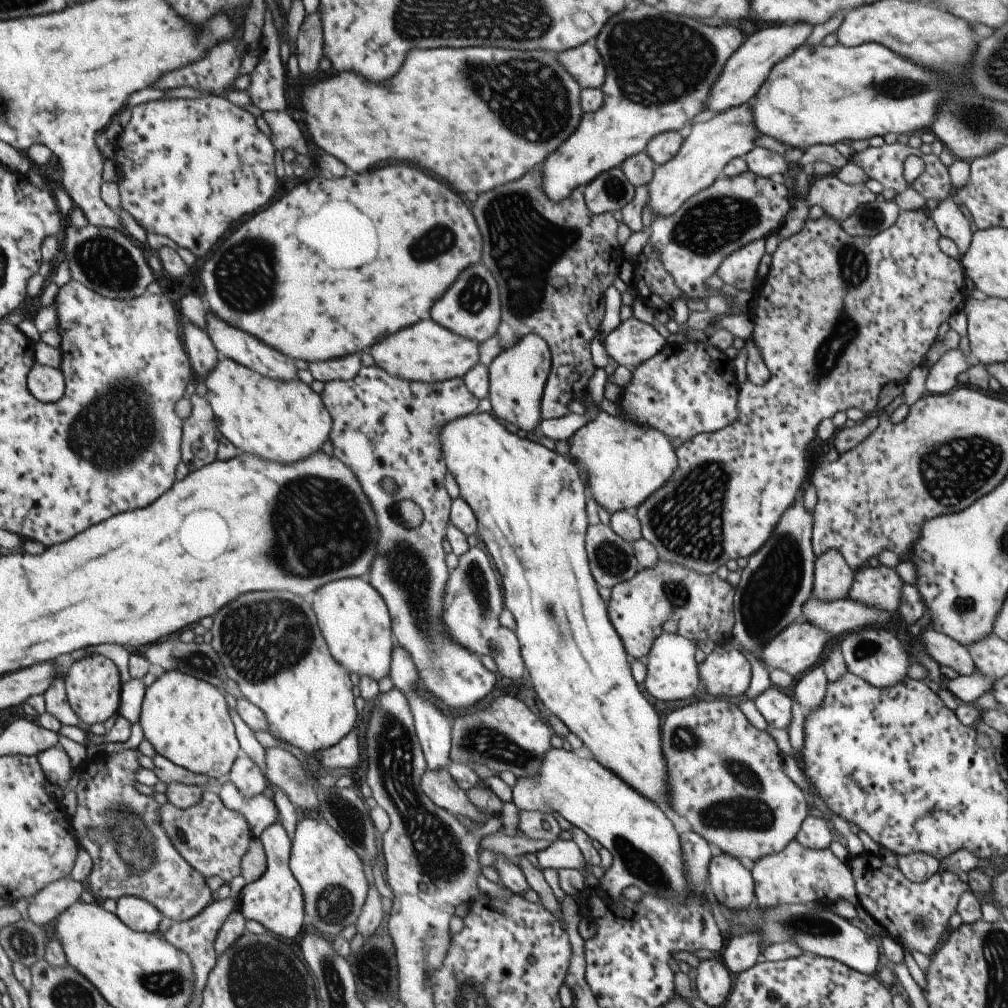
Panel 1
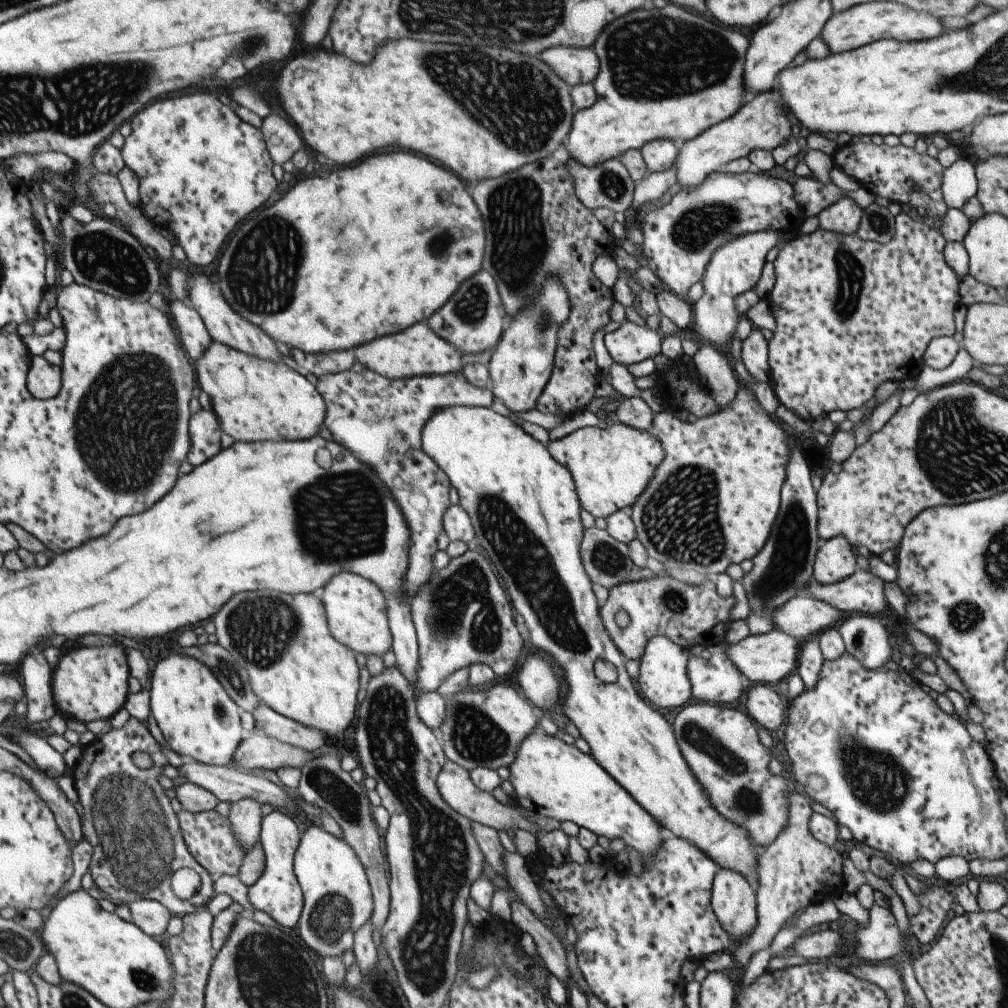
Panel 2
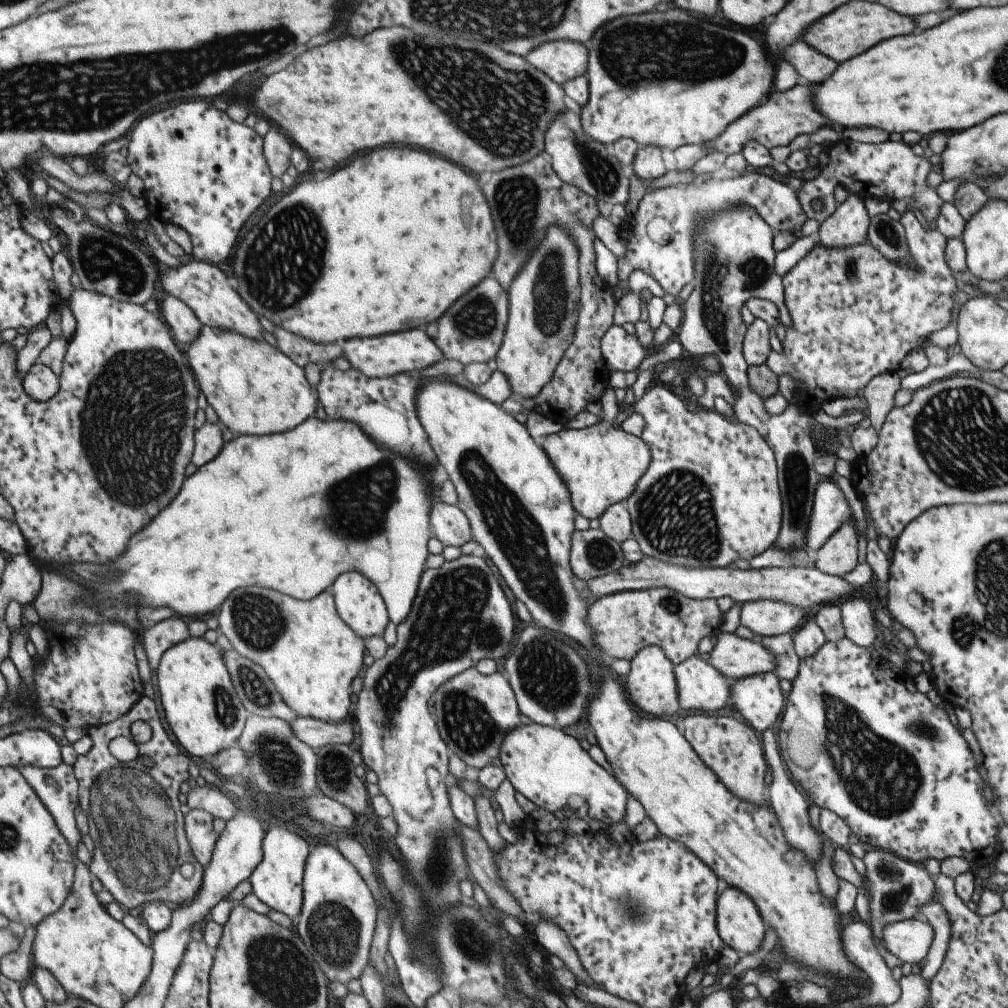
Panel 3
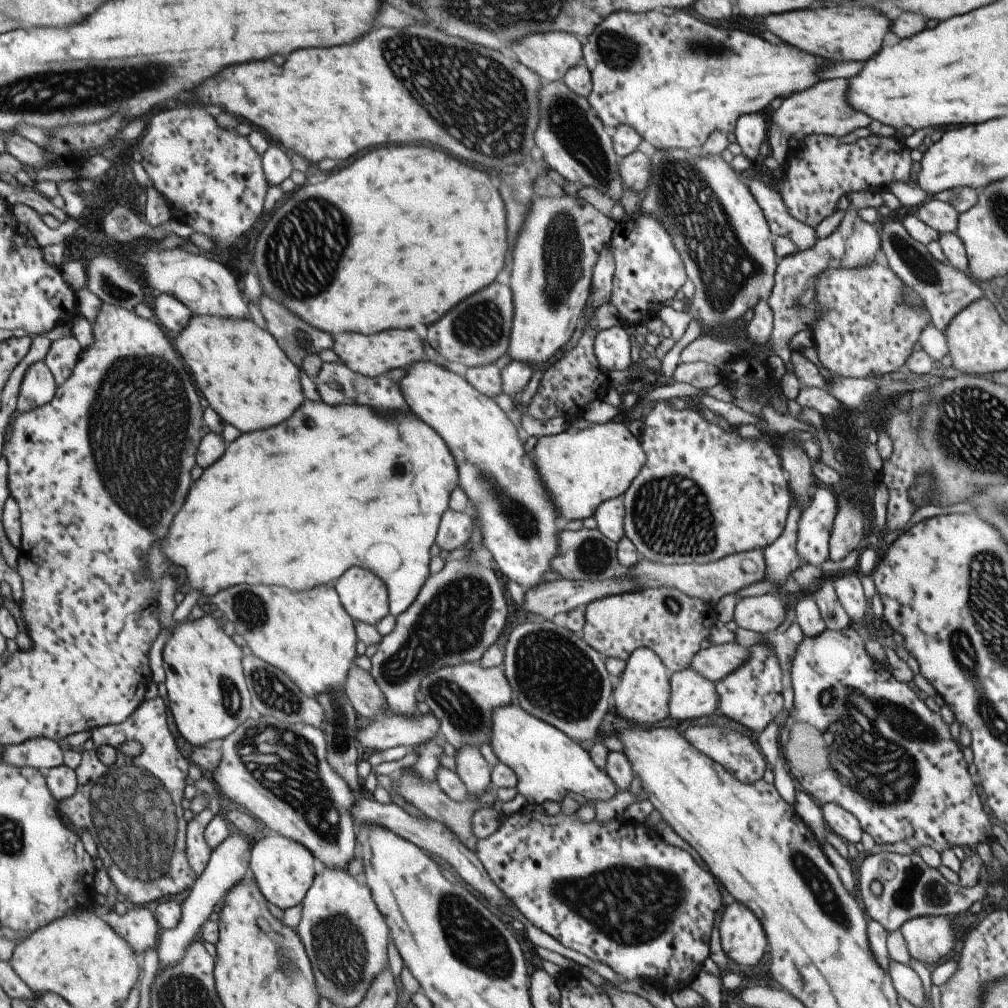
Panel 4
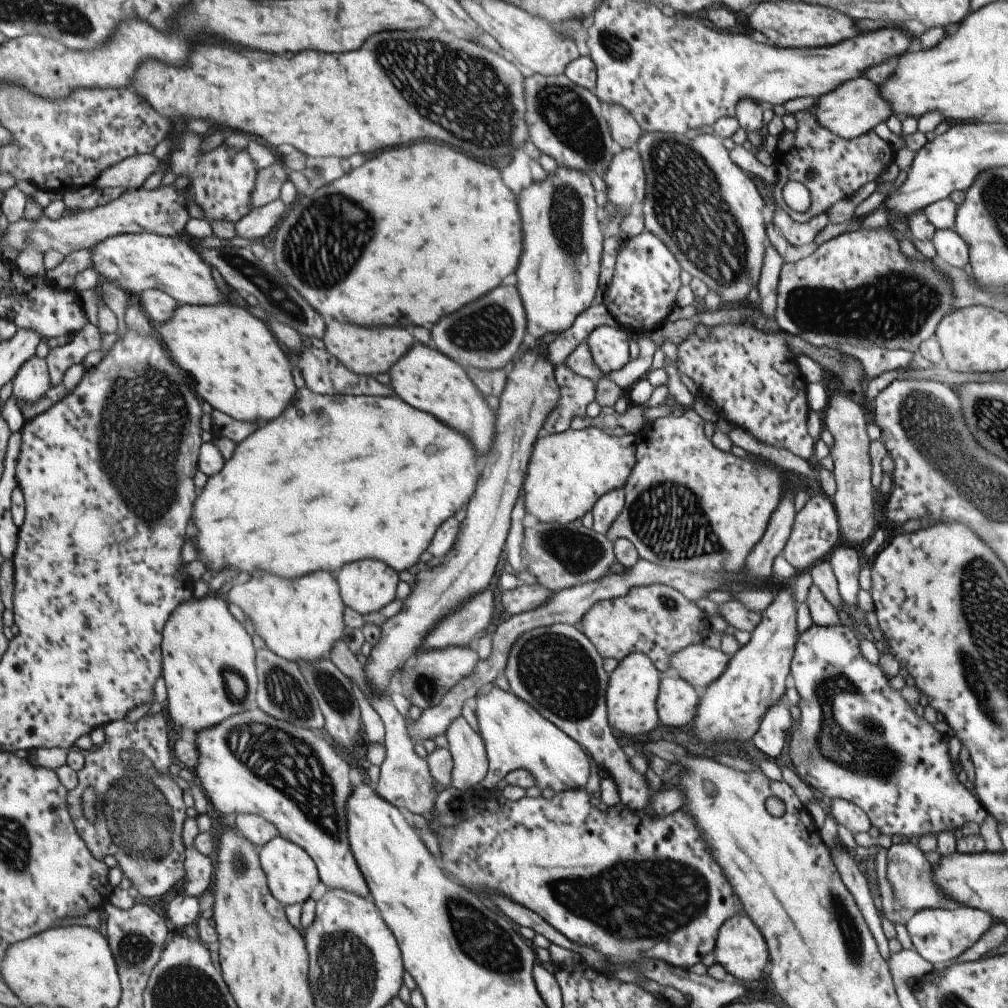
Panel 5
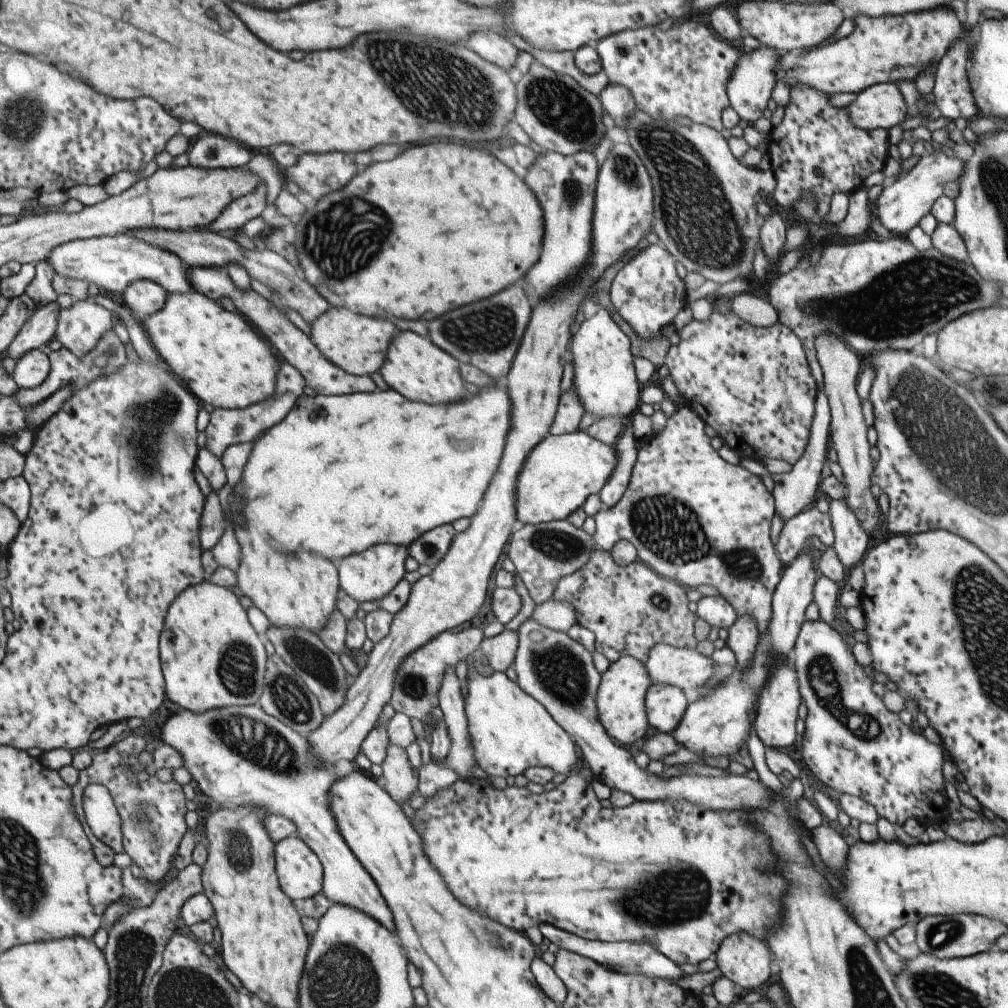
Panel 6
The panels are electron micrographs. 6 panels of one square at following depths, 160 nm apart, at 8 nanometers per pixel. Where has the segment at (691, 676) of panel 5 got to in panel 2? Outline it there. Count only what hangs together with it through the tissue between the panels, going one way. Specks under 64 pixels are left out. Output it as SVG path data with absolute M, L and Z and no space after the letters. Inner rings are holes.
M771 629L760 635L747 635L735 643L727 643L723 640L721 644L731 664L734 664L749 682L765 683L774 687L778 681L785 680L790 672L796 670L801 642L781 631Z

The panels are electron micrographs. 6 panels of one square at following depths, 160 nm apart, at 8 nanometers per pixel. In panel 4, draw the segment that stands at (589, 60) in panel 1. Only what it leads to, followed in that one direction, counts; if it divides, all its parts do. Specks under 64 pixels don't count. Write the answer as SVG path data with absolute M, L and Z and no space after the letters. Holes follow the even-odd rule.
M569 32L527 34L511 42L511 52L542 82L562 80L569 68L582 61L582 45Z

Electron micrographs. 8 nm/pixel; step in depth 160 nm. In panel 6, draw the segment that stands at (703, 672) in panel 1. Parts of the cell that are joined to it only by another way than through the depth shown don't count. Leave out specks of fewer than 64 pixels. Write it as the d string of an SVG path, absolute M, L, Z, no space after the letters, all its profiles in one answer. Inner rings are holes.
M653 685L647 687L644 711L649 726L659 733L670 733L681 720L687 702L679 687Z

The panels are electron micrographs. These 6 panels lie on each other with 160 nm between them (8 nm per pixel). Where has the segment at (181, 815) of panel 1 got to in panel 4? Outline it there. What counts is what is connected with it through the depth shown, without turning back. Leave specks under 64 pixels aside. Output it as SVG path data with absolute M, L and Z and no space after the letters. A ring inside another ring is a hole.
M206 804L205 809L199 814L195 814L195 817L188 823L187 855L191 867L198 876L207 871L207 866L212 858L213 848L211 848L211 844L207 844L205 841L205 828L213 818L215 815Z

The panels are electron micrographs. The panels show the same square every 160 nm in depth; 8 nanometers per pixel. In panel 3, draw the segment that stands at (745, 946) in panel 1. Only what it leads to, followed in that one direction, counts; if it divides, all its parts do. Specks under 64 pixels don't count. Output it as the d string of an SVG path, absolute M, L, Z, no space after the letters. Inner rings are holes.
M766 728L762 734L762 753L766 760L766 765L769 766L769 770L772 772L772 781L769 784L768 802L770 807L775 813L776 820L780 824L782 831L784 832L785 840L797 850L804 852L806 859L813 863L818 861L822 857L822 837L818 835L818 832L810 825L808 819L808 805L805 802L805 798L801 796L799 790L795 788L795 784L789 780L789 776L785 774L783 770L783 763L777 753L777 742L775 742L775 736L770 728Z

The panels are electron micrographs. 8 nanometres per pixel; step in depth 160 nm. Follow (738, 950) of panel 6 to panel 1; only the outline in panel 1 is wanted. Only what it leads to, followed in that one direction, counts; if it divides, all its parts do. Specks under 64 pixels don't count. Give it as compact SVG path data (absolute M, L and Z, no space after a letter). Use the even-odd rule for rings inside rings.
M729 854L711 857L706 874L716 902L729 911L743 911L754 895L751 873Z

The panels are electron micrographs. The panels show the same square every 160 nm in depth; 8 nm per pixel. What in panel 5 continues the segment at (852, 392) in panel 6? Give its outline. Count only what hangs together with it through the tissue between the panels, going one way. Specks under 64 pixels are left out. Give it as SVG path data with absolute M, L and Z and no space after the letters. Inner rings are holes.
M835 392L823 411L823 424L833 437L829 456L833 460L832 474L835 480L835 493L831 499L837 518L839 541L847 546L862 544L870 539L876 526L873 520L873 487L870 483L871 462L868 456L867 426L859 404L855 404L847 394Z

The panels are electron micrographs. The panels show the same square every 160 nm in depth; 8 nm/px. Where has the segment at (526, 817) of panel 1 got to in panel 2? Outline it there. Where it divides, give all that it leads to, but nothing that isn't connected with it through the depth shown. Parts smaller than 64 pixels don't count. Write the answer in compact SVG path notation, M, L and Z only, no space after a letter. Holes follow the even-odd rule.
M446 759L442 764L441 770L437 773L435 784L441 798L461 816L469 821L475 821L479 824L498 830L516 829L526 830L536 837L535 832L549 832L559 828L560 821L549 818L539 817L533 813L527 813L527 818L518 815L513 806L499 803L491 793L479 790L472 782L468 773L462 766Z

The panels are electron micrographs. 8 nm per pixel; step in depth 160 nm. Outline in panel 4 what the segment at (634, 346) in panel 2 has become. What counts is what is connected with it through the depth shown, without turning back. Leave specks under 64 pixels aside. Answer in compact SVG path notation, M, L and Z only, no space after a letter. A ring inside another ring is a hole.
M615 326L608 330L598 330L593 340L593 355L600 368L614 376L631 366L630 329Z

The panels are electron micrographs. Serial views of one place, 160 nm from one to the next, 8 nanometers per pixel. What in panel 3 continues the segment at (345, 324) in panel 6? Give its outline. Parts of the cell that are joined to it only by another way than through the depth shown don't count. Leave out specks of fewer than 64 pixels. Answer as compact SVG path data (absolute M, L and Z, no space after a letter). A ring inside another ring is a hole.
M421 330L395 332L395 334L363 338L363 340L361 338L345 340L342 356L351 367L368 377L388 377L411 370L421 370L443 357L442 352Z

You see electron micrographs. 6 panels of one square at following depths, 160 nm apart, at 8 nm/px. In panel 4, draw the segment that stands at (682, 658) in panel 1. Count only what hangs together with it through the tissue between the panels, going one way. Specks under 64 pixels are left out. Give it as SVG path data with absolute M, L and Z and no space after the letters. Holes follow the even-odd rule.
M640 647L631 652L624 662L625 668L619 676L619 682L612 688L612 708L621 718L635 724L651 726L665 720L668 716L670 673L663 666L661 658L653 650Z

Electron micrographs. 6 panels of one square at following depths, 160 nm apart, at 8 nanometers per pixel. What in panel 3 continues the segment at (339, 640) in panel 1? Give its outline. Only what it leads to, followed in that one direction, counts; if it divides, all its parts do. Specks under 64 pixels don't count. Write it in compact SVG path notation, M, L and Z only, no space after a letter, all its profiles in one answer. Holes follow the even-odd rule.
M349 571L342 573L331 584L334 605L342 621L364 640L368 636L381 636L388 614L376 586L367 580L360 572Z

